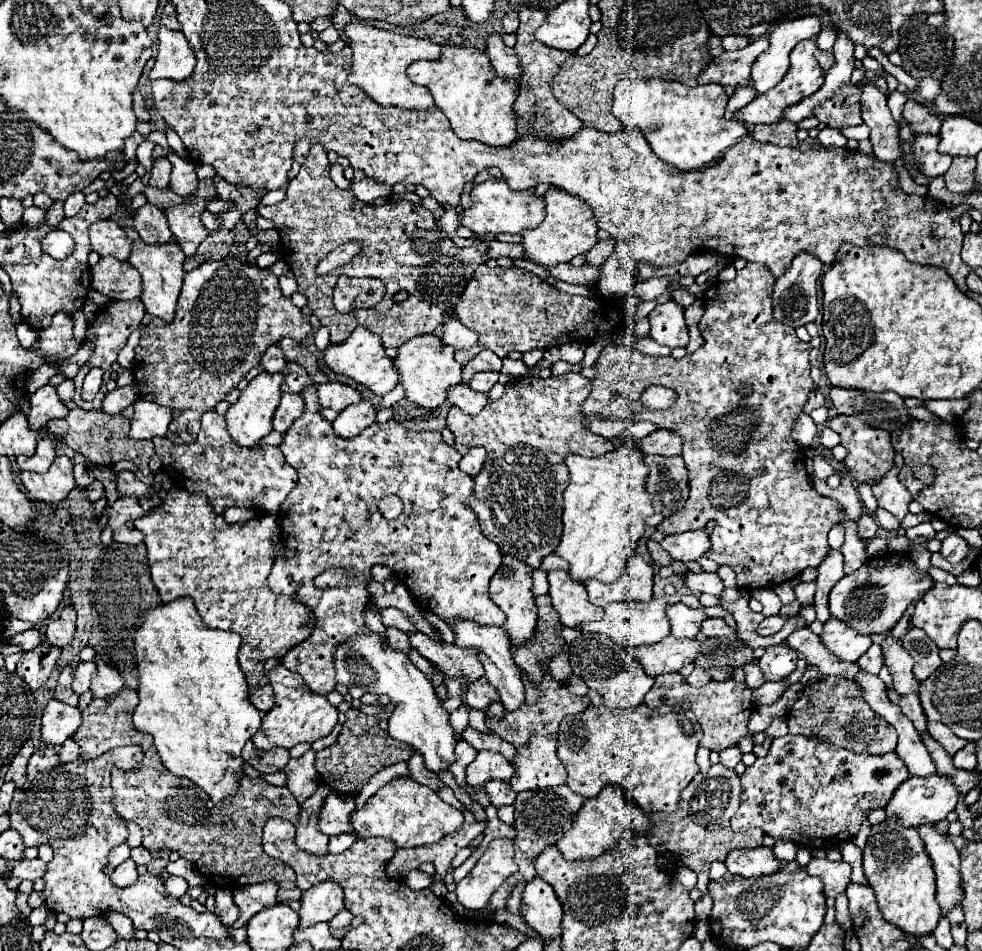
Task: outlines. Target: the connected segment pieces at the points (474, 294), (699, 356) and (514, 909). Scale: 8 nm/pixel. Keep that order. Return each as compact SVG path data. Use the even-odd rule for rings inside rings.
M479 266L475 270L471 282L465 286L463 294L459 296L457 304L453 306L453 312L461 324L465 324L469 330L475 330L479 336L477 346L473 346L469 350L457 350L457 362L461 366L465 366L481 350L491 350L499 358L505 358L513 350L519 350L519 352L527 352L531 348L547 350L551 346L573 342L575 338L579 342L591 342L593 338L607 334L611 328L615 328L623 320L623 300L605 300L605 298L591 300L591 298L583 298L583 296L571 296L553 286L549 288L547 282L543 282L539 276L535 276L533 272L527 272L523 268Z
M759 262L747 264L731 282L713 282L701 296L705 302L705 314L699 320L699 330L705 344L693 354L687 354L683 360L669 356L643 356L635 348L621 344L607 346L595 362L597 374L591 380L593 390L583 402L585 416L629 422L649 420L655 426L673 430L681 436L681 456L689 470L689 500L683 510L667 516L657 530L663 534L677 534L685 530L707 532L711 548L705 556L719 566L733 568L737 574L737 586L743 590L775 588L793 580L805 568L819 566L823 556L831 550L827 544L827 532L839 522L841 510L837 500L819 496L813 490L805 470L805 450L791 438L795 418L803 412L809 394L817 390L817 386L809 376L811 344L801 342L795 328L773 318L773 284L775 276ZM651 384L673 388L679 394L677 402L667 410L645 410L639 396ZM741 386L751 386L751 392L739 394Z
M519 882L519 884L513 888L513 892L511 892L511 896L507 898L507 904L505 904L505 910L507 910L507 912L523 916L523 914L521 914L521 910L519 910L519 906L521 906L521 894L523 894L523 886L525 886L525 882Z

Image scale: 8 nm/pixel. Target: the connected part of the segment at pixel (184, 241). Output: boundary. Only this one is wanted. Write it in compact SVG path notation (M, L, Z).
M201 180L199 182L199 190L195 192L197 200L179 204L175 208L167 208L167 222L169 222L169 230L173 232L173 236L177 238L181 250L185 252L185 256L193 256L197 246L207 238L207 228L201 224L199 216L205 210L205 200L215 198L215 186L213 180Z

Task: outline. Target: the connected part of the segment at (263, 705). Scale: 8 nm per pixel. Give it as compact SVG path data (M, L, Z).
M172 487L168 492L161 489L158 493L161 504L135 520L135 528L145 534L145 546L147 546L147 558L149 558L149 568L151 568L151 578L153 584L159 590L161 602L171 602L173 598L189 596L195 600L195 606L203 618L203 622L215 630L229 630L239 634L241 640L241 650L239 650L239 666L249 682L249 696L251 702L257 710L267 712L273 706L273 688L263 672L263 664L269 658L281 658L285 652L299 642L307 640L313 626L315 618L313 612L285 596L277 596L271 592L267 584L267 576L273 566L273 544L271 536L279 536L281 528L277 524L275 516L265 516L261 520L249 520L249 522L237 522L237 524L227 524L221 514L215 514L211 504L203 494L193 494L184 488Z

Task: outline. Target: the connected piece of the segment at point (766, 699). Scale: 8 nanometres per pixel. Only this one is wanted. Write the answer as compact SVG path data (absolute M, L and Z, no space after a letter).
M777 680L777 682L765 682L763 686L759 686L757 690L753 690L753 704L761 706L761 704L775 704L783 692L791 686L789 680Z

